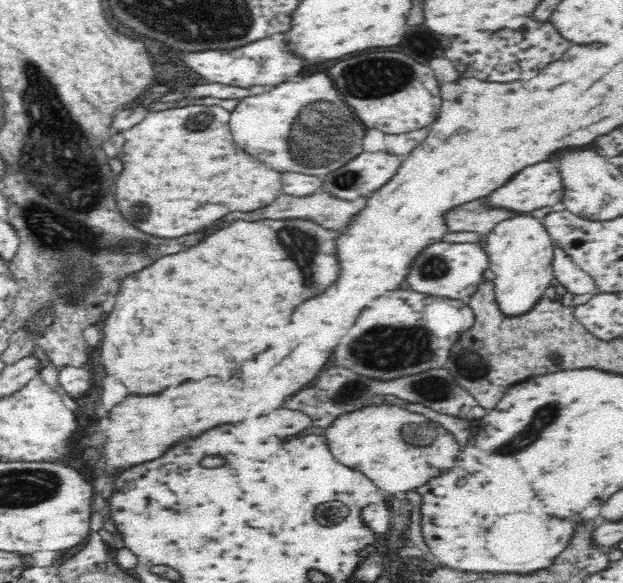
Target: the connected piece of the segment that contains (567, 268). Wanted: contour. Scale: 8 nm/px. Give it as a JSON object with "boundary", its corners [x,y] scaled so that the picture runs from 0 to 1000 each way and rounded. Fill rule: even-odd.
{"boundary":[[[892,419],[888,458],[889,477],[909,494],[910,501],[923,506],[957,504],[961,501],[953,477],[942,467],[931,463],[928,455],[909,434],[900,431]]]}

